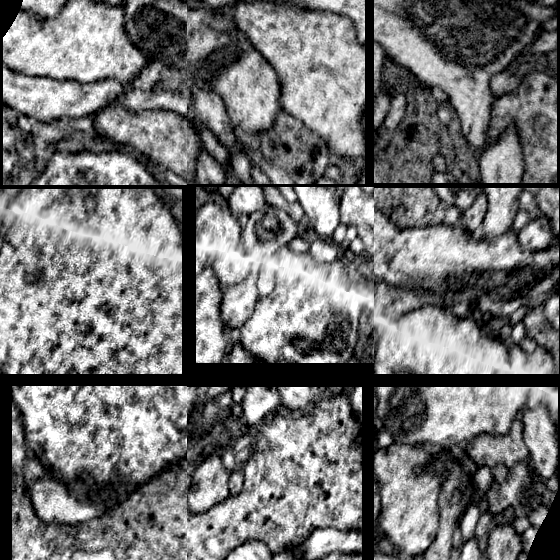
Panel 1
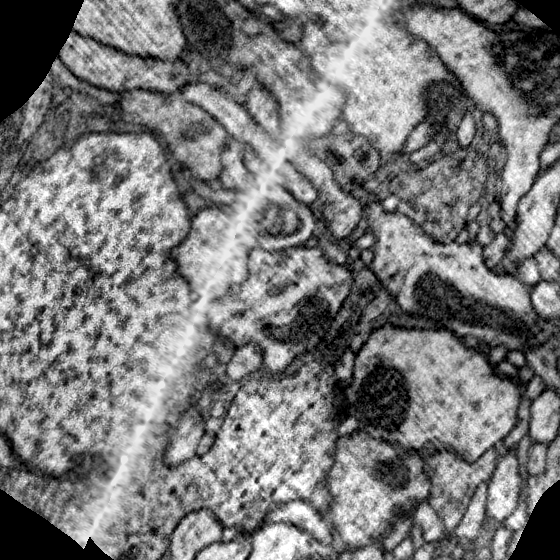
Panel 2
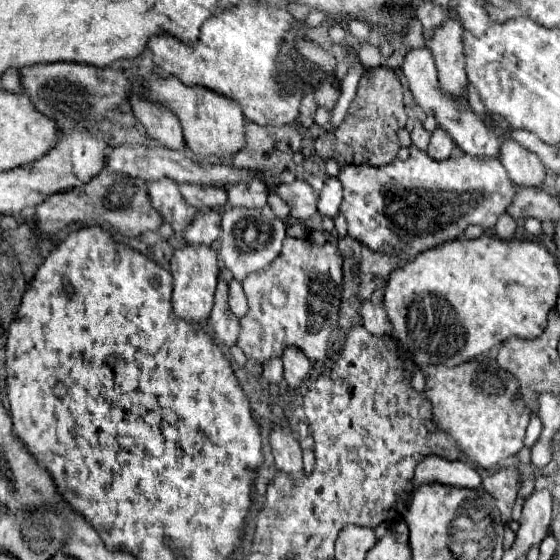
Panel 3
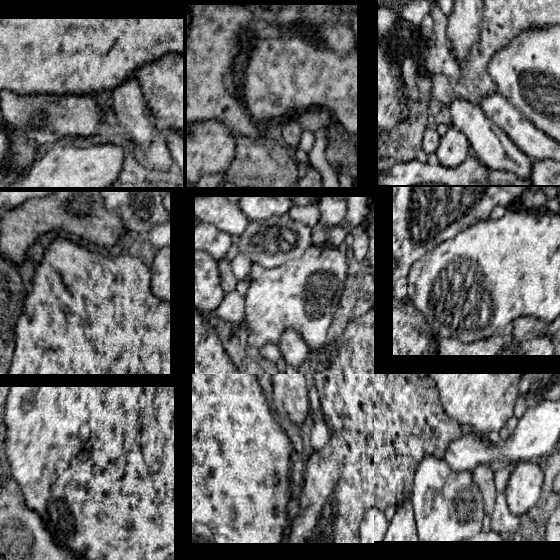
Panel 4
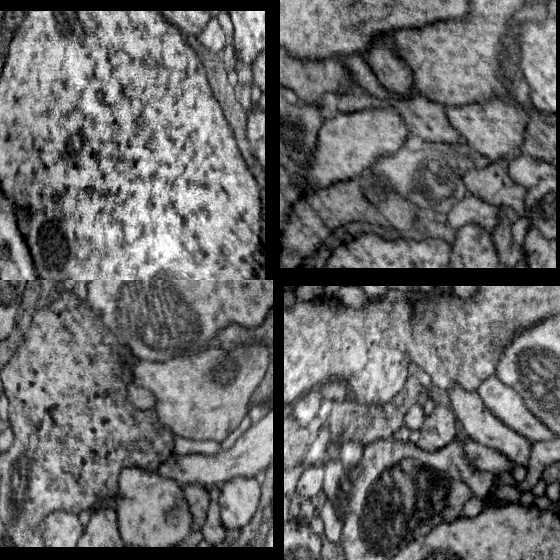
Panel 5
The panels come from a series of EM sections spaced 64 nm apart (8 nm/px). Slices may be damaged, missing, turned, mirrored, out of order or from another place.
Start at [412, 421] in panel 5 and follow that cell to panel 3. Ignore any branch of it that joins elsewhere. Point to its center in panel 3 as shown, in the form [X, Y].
[421, 138]

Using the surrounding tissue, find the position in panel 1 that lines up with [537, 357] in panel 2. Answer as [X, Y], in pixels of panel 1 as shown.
[523, 309]

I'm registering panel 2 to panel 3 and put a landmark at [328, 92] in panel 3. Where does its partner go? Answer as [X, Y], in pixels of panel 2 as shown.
[429, 143]

